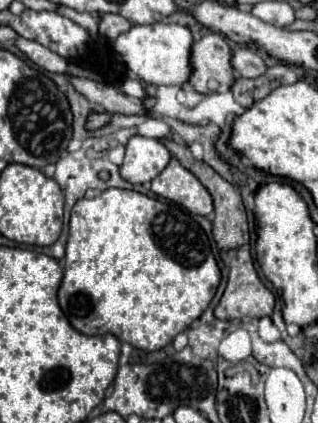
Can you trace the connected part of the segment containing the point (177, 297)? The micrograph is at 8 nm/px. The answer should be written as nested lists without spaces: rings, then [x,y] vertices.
[[[106,189],[98,197],[80,199],[74,205],[58,303],[76,331],[84,335],[112,333],[136,349],[158,351],[206,311],[216,295],[214,285],[218,289],[220,269],[212,257],[210,241],[182,207],[126,189]]]

